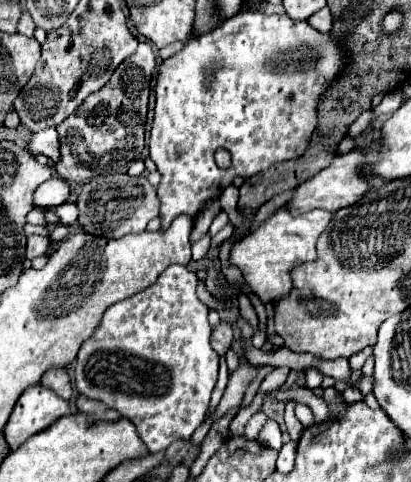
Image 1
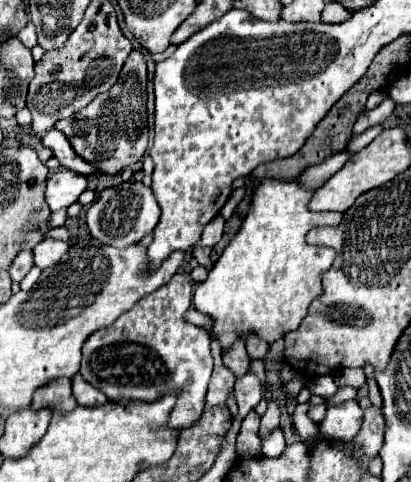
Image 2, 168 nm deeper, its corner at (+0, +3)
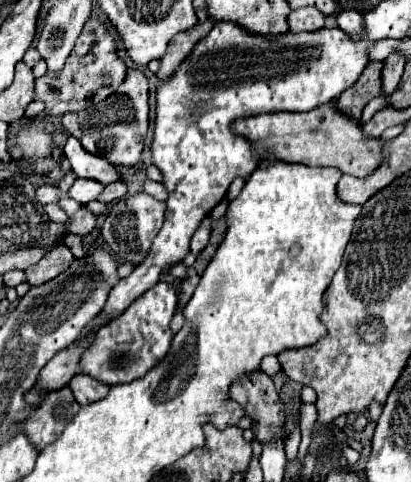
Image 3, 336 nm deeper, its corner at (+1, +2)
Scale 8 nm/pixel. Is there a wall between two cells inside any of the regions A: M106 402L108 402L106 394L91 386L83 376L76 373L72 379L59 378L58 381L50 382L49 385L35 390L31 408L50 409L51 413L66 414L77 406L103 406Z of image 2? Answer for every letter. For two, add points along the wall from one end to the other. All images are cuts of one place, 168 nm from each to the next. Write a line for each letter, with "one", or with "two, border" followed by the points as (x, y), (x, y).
A: two, border (71, 379), (71, 391), (79, 405)

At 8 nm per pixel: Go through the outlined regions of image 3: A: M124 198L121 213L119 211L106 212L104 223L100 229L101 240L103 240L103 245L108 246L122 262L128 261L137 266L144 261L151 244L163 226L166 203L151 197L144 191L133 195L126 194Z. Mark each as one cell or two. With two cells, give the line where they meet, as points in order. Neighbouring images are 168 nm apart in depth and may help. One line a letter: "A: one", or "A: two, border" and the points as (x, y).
A: one

